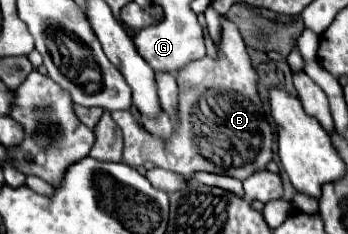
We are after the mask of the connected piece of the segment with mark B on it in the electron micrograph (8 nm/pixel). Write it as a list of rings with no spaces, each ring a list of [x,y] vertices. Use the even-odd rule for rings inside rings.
[[[221,17],[217,57],[205,55],[203,59],[187,63],[177,73],[177,85],[181,91],[177,107],[181,123],[169,139],[161,139],[143,129],[131,111],[111,111],[113,121],[123,131],[123,161],[127,165],[153,163],[155,167],[179,173],[185,183],[191,183],[197,171],[229,175],[243,181],[247,175],[267,167],[273,157],[273,135],[257,93],[257,73],[233,21]]]

